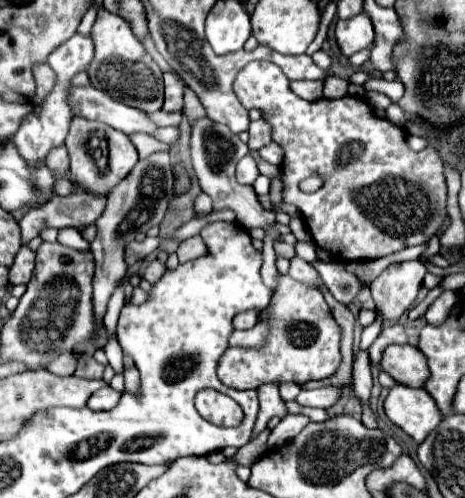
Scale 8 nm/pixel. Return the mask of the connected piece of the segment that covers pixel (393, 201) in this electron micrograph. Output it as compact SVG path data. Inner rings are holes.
M253 61L245 65L233 87L245 109L257 107L265 111L265 119L273 125L273 141L285 151L281 163L285 183L283 201L299 209L315 245L329 251L331 257L337 261L379 259L409 245L423 245L443 227L447 219L443 159L431 145L419 153L409 149L407 131L389 119L377 117L365 99L345 95L341 99L319 99L313 103L303 101L291 91L285 73L269 61ZM309 175L323 175L323 189L317 193L303 193L299 189L299 181Z

